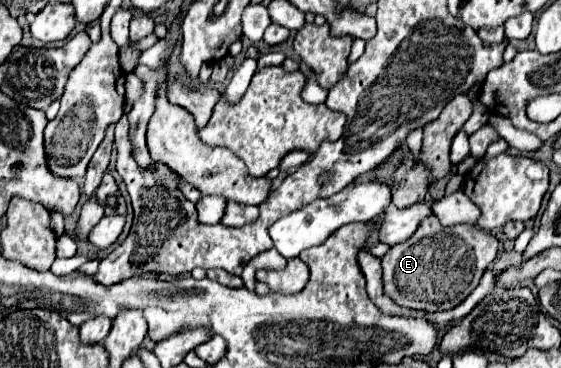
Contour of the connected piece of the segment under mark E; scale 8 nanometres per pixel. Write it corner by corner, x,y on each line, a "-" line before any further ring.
436,216
424,218
416,232
392,246
380,260
384,268
384,292
398,304
412,310
452,310
478,286
488,264
494,262
498,240
476,224
444,228

